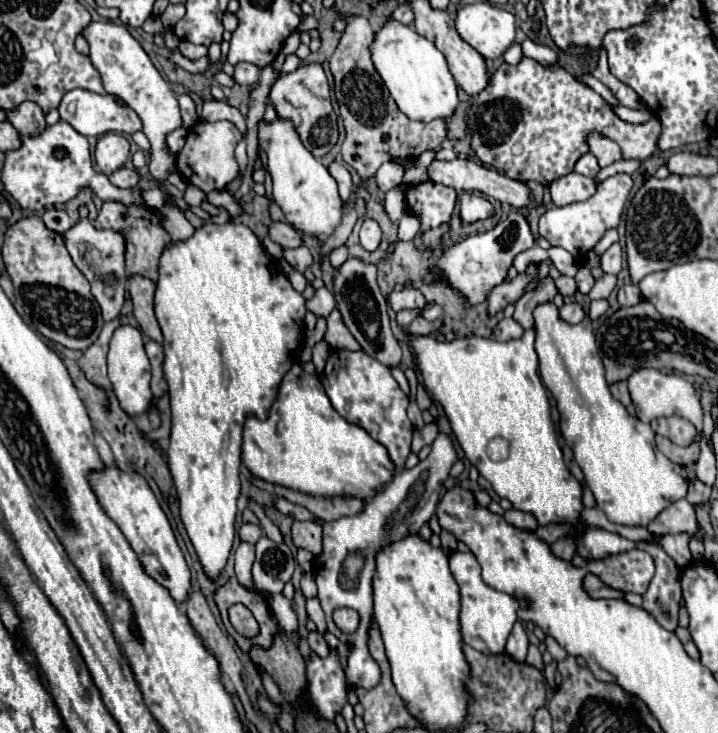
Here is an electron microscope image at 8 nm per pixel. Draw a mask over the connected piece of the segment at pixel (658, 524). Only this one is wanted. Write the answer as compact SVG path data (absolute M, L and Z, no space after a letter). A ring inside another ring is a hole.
M685 498L673 502L647 526L647 530L653 534L661 534L661 536L663 534L681 534L681 532L695 536L699 530L699 524L697 524L693 504L689 504Z

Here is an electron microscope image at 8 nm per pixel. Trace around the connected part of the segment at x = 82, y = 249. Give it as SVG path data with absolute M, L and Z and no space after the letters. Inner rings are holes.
M83 206L79 210L81 220L67 230L65 244L67 250L75 262L75 266L85 274L85 278L91 284L91 294L101 306L101 314L105 322L111 322L113 318L119 316L123 302L125 302L125 288L127 288L127 278L125 278L125 240L119 232L113 230L97 230L93 224L87 220L87 208Z

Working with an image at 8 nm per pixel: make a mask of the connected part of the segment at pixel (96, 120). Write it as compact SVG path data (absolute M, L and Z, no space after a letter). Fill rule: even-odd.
M79 88L71 90L63 96L61 106L59 106L59 114L65 122L69 122L83 136L101 136L105 132L137 132L137 130L141 130L139 116L127 104L119 104L117 98L111 94L101 96L101 94L93 94L89 90L79 90ZM69 104L75 104L73 116L67 110Z

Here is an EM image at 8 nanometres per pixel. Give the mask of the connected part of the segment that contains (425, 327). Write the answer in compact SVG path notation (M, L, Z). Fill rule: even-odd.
M417 316L403 332L407 332L409 336L425 336L425 334L431 334L433 330L437 330L441 326L439 320L435 322L427 322L423 316Z

